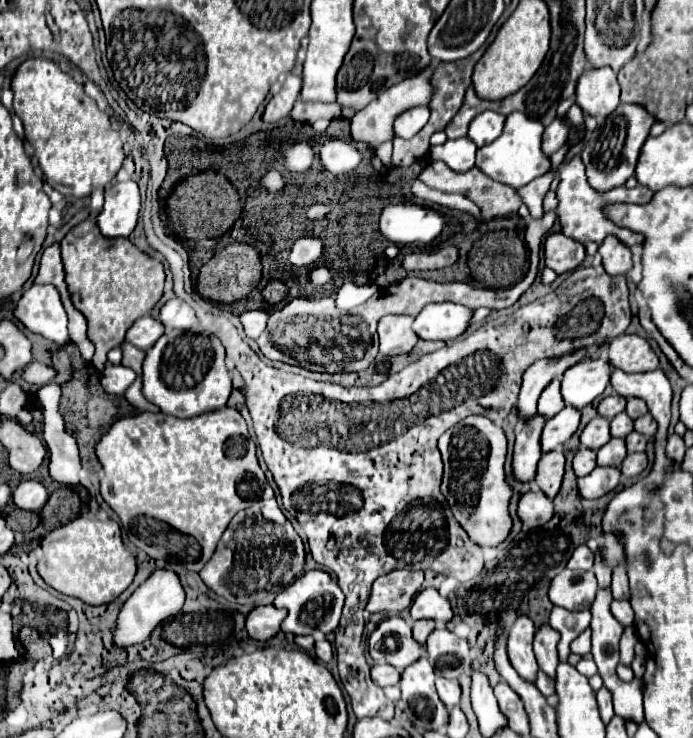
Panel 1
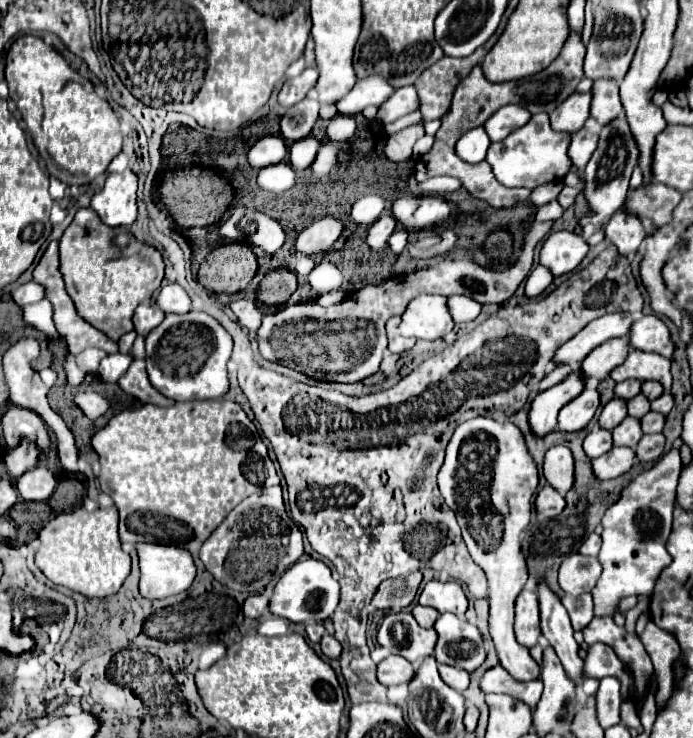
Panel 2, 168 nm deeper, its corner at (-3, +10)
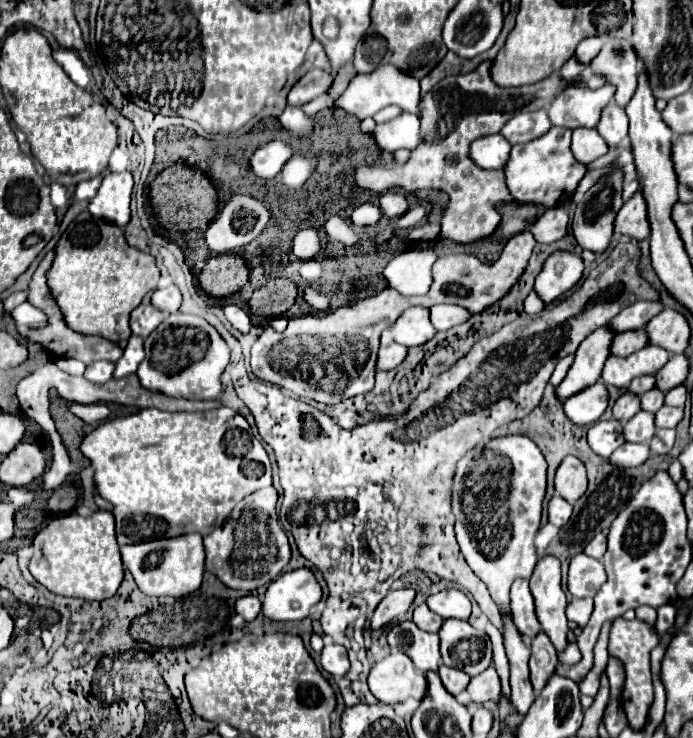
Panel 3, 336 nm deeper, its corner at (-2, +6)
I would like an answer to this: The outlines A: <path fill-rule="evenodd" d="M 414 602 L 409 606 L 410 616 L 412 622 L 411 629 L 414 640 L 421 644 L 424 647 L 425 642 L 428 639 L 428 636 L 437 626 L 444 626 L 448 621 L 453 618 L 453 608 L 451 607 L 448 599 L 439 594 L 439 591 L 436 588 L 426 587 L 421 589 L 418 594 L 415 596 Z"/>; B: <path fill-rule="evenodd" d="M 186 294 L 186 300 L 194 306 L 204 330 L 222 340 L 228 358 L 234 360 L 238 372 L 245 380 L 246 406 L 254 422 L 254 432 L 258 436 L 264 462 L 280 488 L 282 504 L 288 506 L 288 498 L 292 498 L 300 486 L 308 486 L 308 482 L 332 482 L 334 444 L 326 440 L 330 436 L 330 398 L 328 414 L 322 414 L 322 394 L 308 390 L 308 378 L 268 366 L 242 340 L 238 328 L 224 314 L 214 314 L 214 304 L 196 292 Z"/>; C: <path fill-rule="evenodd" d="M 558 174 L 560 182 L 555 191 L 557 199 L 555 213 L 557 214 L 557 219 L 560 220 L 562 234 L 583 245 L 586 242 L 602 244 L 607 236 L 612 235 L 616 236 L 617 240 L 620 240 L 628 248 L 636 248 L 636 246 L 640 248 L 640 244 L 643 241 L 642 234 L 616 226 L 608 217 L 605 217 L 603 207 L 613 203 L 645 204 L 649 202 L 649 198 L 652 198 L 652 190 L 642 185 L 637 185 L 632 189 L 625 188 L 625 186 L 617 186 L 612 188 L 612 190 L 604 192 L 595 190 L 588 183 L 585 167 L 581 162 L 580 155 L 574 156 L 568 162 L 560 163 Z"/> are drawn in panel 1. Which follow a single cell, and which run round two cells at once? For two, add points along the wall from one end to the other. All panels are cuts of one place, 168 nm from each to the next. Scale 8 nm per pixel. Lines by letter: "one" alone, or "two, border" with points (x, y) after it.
A: two, border (412, 622), (416, 619), (431, 618), (438, 625)
B: one
C: one

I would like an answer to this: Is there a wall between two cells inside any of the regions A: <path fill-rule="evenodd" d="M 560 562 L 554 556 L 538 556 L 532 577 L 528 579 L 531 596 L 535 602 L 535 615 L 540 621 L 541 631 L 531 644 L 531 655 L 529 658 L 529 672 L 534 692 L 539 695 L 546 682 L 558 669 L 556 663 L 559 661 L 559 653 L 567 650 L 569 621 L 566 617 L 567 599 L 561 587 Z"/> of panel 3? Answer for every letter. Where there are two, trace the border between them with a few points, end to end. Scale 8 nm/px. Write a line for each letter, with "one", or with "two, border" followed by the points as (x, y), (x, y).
A: two, border (541, 631), (549, 637), (558, 653)

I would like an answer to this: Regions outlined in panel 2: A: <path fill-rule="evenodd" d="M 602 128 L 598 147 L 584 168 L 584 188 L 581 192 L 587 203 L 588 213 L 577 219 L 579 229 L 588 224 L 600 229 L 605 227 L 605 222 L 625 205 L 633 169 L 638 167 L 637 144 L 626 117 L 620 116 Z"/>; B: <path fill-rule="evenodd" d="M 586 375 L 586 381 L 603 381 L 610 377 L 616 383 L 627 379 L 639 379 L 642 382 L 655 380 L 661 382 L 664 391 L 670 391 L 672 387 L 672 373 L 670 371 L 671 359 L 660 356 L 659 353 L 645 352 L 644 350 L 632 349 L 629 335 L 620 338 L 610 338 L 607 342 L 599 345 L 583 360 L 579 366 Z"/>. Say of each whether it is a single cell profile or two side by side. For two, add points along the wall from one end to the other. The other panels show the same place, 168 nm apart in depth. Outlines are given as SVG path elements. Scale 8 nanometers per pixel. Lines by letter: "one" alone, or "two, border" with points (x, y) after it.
A: one
B: two, border (631, 348), (626, 358), (609, 372), (609, 376)

